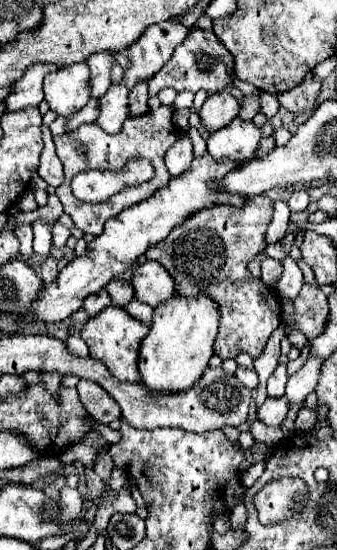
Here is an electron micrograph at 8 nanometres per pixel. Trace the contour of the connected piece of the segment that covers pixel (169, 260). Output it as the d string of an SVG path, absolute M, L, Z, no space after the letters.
M265 194L249 198L243 208L231 208L231 206L205 208L193 214L185 224L173 228L165 240L157 242L145 252L147 260L157 260L167 268L167 272L175 280L177 294L181 296L203 294L219 304L221 326L215 340L215 352L223 360L235 358L239 352L249 352L253 358L257 358L263 352L271 332L281 324L279 296L275 294L275 290L263 286L263 282L247 270L247 264L265 250L265 232L267 232L267 224L271 222L271 216L273 216L273 202Z

